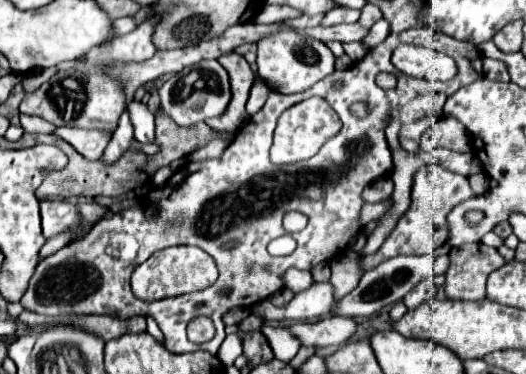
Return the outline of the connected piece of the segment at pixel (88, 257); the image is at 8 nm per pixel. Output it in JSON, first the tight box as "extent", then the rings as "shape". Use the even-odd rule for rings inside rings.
{"extent":[22,27,482,355],"shape":[[[418,27],[404,33],[388,35],[380,45],[370,49],[364,59],[356,61],[344,71],[334,71],[330,77],[324,77],[304,93],[280,95],[270,91],[266,105],[246,121],[246,125],[238,131],[234,141],[218,159],[190,161],[182,165],[170,177],[166,187],[146,195],[146,201],[136,203],[136,207],[126,209],[112,219],[100,219],[84,237],[44,257],[30,279],[28,291],[22,297],[22,307],[46,317],[112,315],[118,319],[132,319],[150,315],[166,335],[166,349],[170,349],[172,353],[202,349],[216,355],[220,343],[226,337],[222,321],[226,311],[244,305],[250,307],[258,301],[268,299],[272,293],[284,287],[282,275],[286,273],[286,269],[312,269],[314,265],[332,259],[336,253],[344,251],[354,233],[360,231],[358,213],[362,209],[362,189],[392,171],[392,155],[384,131],[392,117],[398,115],[400,105],[408,101],[406,93],[412,87],[410,83],[416,81],[418,87],[422,81],[398,73],[390,63],[392,51],[402,43],[444,51],[456,61],[458,75],[448,83],[430,83],[430,93],[436,91],[452,95],[460,87],[482,77],[482,59],[474,45],[462,45],[460,41],[450,41],[450,37],[442,37],[442,33],[430,33],[430,29]],[[380,71],[394,73],[400,79],[398,87],[388,91],[380,89],[374,81]],[[336,79],[342,83],[340,89],[332,87]],[[314,95],[326,99],[326,103],[332,105],[332,109],[344,123],[342,131],[326,145],[322,145],[322,149],[314,157],[302,163],[274,165],[268,153],[278,117],[286,107]],[[356,101],[368,103],[370,115],[366,119],[356,119],[350,115],[348,107]],[[144,205],[158,205],[158,221],[148,221],[144,217]],[[288,211],[306,213],[308,225],[302,231],[292,233],[298,243],[292,255],[272,257],[266,251],[266,245],[272,239],[286,235],[282,217]],[[168,221],[176,221],[176,225],[168,227]],[[226,239],[238,239],[240,245],[232,251],[224,251],[220,249],[220,243],[224,243]],[[170,245],[196,245],[204,249],[208,255],[214,257],[220,269],[218,281],[198,293],[162,301],[148,303],[136,299],[130,289],[132,271],[152,253]],[[222,287],[230,287],[230,295],[218,295]],[[198,303],[202,303],[200,309],[196,309]],[[198,315],[214,319],[216,335],[214,339],[206,341],[206,345],[190,343],[186,337],[188,323]]]}

